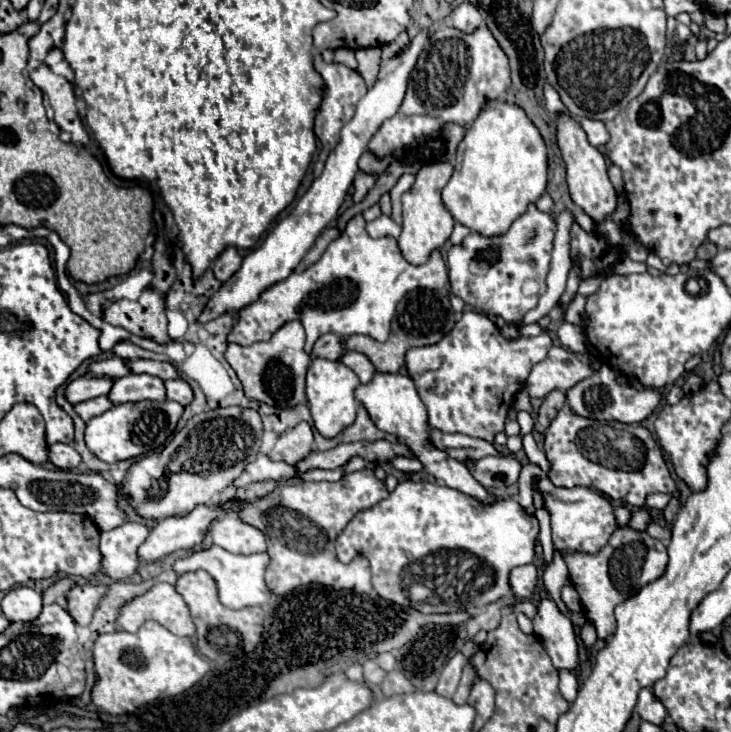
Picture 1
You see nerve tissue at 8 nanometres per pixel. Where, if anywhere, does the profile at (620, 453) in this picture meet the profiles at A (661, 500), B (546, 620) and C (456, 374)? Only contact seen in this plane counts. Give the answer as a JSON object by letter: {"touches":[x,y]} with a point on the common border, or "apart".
{"A":{"touches":[658,492]},"B":"apart","C":"apart"}

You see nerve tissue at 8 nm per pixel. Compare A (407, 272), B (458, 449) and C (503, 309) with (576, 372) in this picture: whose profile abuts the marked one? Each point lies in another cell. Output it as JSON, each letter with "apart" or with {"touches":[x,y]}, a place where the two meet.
{"A":"apart","B":"apart","C":"apart"}

